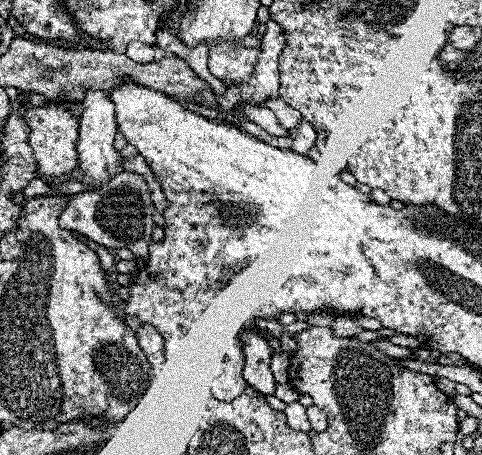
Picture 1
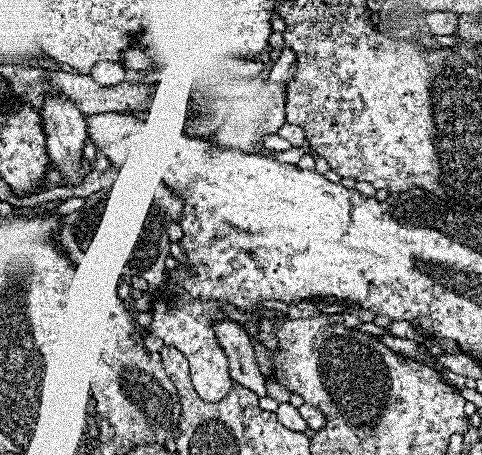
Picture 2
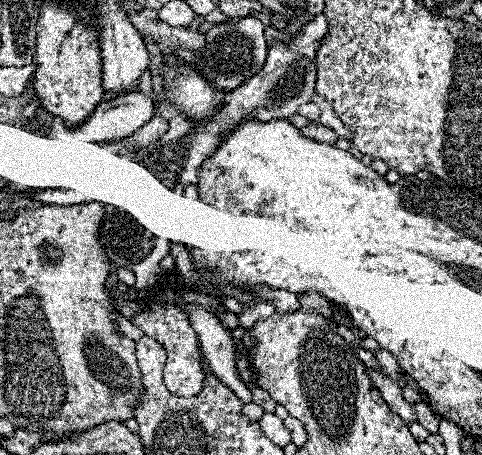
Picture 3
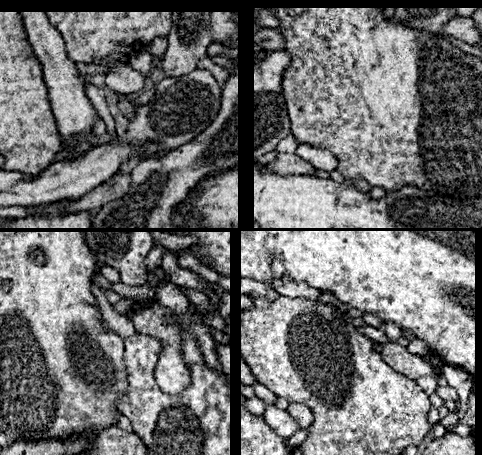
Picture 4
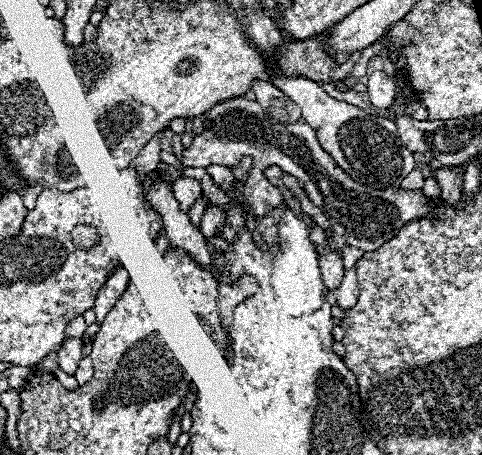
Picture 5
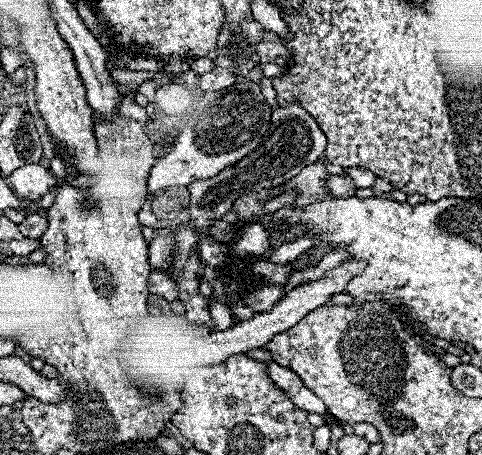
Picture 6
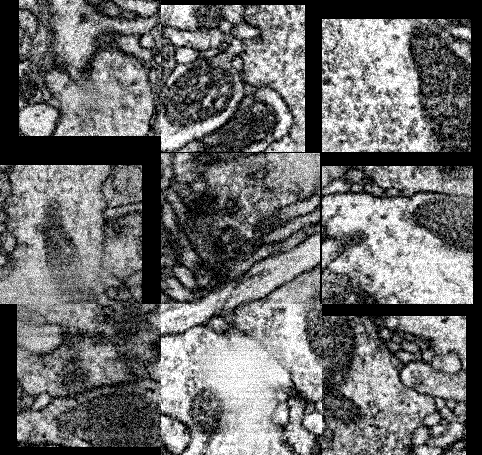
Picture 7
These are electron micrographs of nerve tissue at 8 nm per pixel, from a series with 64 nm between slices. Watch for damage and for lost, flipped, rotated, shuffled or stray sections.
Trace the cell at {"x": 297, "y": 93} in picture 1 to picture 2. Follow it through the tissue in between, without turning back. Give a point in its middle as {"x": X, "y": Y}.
{"x": 388, "y": 112}

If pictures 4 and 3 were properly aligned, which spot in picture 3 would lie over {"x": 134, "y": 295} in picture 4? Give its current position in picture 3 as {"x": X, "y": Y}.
{"x": 149, "y": 299}

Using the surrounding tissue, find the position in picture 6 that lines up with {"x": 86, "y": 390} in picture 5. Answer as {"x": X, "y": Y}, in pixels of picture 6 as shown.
{"x": 383, "y": 436}

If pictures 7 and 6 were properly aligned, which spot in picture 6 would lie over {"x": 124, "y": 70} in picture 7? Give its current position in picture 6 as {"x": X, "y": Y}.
{"x": 121, "y": 125}

